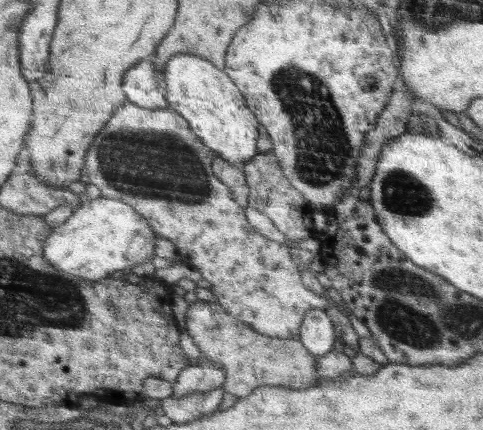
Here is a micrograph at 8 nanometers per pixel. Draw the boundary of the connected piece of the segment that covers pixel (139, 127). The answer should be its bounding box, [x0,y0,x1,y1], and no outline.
[86,104,331,339]

